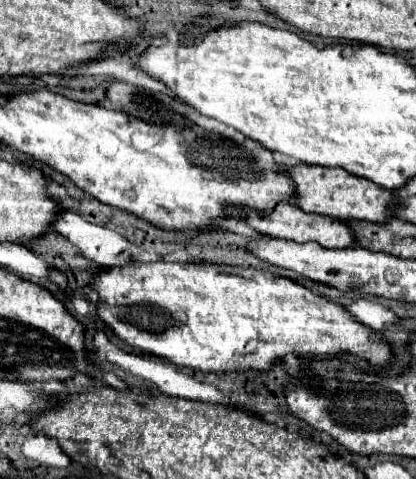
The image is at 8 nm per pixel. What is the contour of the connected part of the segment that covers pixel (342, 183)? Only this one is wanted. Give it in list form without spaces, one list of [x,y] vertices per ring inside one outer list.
[[[296,164],[284,168],[286,176],[294,182],[294,192],[290,200],[298,204],[304,212],[334,216],[342,220],[388,220],[388,204],[394,200],[392,192],[384,192],[384,188],[372,184],[372,180],[356,178],[342,168],[324,168],[310,164]]]

